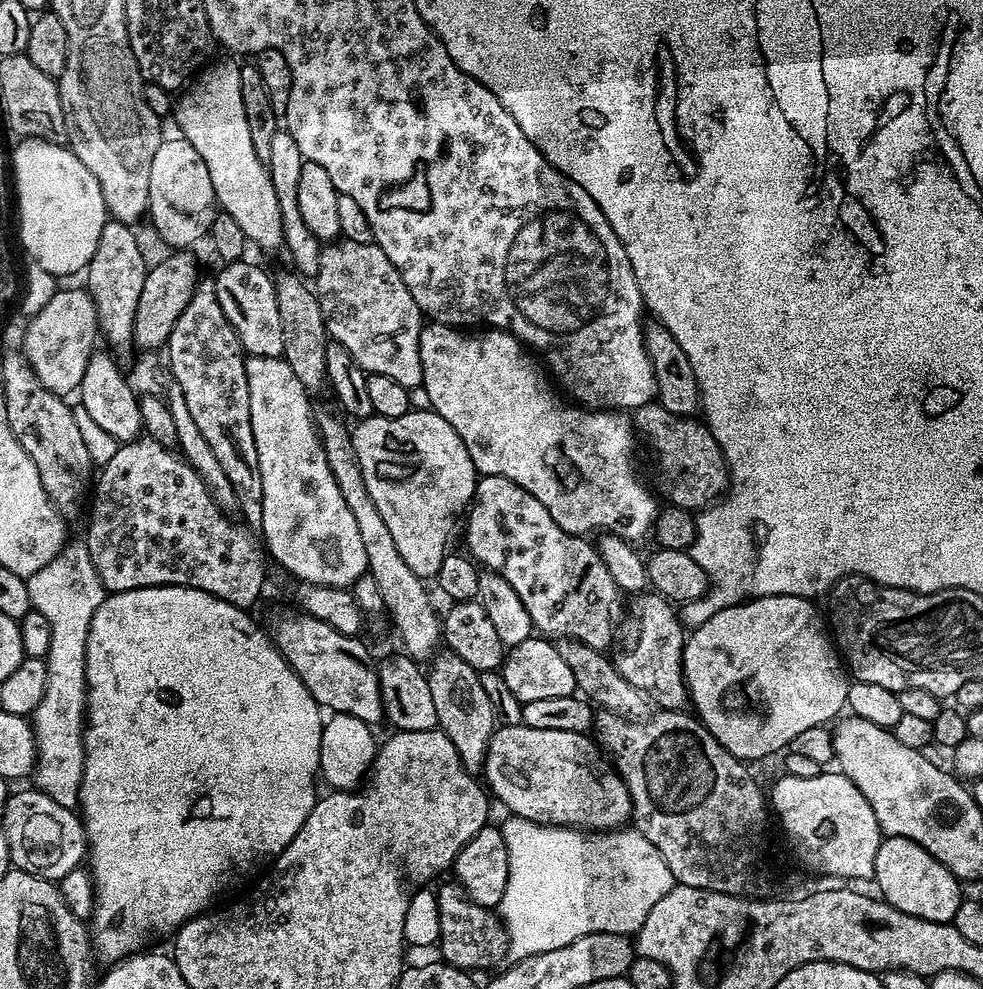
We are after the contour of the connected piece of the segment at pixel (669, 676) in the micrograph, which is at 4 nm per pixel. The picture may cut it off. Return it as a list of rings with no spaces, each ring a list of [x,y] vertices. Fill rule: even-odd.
[[[659,594],[639,597],[636,612],[640,621],[636,624],[636,645],[629,652],[614,656],[614,663],[632,686],[646,693],[653,705],[664,710],[680,710],[689,703],[688,686],[684,682],[684,646],[686,628],[677,609]]]

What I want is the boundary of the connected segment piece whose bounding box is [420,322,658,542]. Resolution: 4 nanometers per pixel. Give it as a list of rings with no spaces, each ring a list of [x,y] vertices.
[[[425,323],[420,330],[420,357],[424,367],[422,392],[432,403],[431,411],[458,430],[480,476],[501,476],[522,486],[522,490],[534,494],[550,510],[550,518],[562,530],[575,536],[603,530],[637,542],[653,535],[657,497],[654,492],[652,497],[651,490],[636,473],[632,455],[636,452],[638,433],[631,415],[620,410],[589,410],[572,402],[563,404],[556,397],[557,389],[548,385],[545,369],[532,361],[533,353],[526,350],[513,332],[505,332],[503,328],[461,330],[451,324]]]

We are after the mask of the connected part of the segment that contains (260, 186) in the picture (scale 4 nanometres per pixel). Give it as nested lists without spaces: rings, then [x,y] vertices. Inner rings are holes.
[[[232,60],[211,64],[191,81],[190,87],[183,93],[185,96],[175,101],[174,117],[180,127],[179,135],[198,150],[199,157],[210,172],[217,205],[223,215],[234,218],[234,222],[242,226],[242,234],[249,245],[257,244],[264,252],[281,251],[284,248],[284,231],[278,194],[265,161],[256,157],[254,142],[250,139],[250,126],[246,126],[241,65]]]

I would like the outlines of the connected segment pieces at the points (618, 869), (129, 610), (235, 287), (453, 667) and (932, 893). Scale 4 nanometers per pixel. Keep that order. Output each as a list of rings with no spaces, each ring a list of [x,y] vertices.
[[[509,815],[505,824],[499,825],[506,838],[508,851],[508,877],[498,916],[504,926],[508,942],[508,956],[513,961],[570,946],[574,938],[586,934],[609,932],[615,936],[635,934],[646,922],[646,914],[674,886],[666,858],[658,854],[650,842],[635,830],[581,830],[562,828],[554,824],[539,824],[521,816]]]
[[[163,584],[163,585],[162,585],[162,586],[161,586],[161,588],[139,588],[139,589],[138,589],[138,590],[126,590],[126,591],[125,591],[125,592],[113,592],[113,593],[111,593],[111,594],[108,594],[108,595],[105,595],[105,598],[104,598],[104,601],[103,601],[103,602],[101,602],[101,604],[100,604],[100,605],[99,605],[99,606],[98,606],[98,610],[97,610],[97,611],[96,611],[96,613],[95,613],[95,614],[94,614],[94,618],[93,618],[93,619],[92,619],[92,621],[91,621],[91,622],[90,622],[90,630],[89,630],[89,631],[88,631],[88,641],[87,641],[87,642],[86,642],[86,682],[87,682],[87,683],[88,683],[88,702],[87,702],[87,705],[86,705],[86,727],[85,727],[85,730],[84,730],[84,769],[83,769],[83,770],[82,770],[82,786],[81,786],[81,787],[80,787],[80,807],[79,807],[79,809],[78,809],[78,812],[79,812],[79,815],[80,815],[80,816],[81,816],[81,817],[82,817],[82,823],[83,823],[83,825],[84,825],[84,835],[85,835],[85,836],[87,836],[87,838],[88,838],[88,846],[87,846],[87,849],[86,849],[86,864],[87,864],[87,867],[88,867],[88,868],[89,868],[89,869],[90,869],[90,871],[91,871],[91,873],[92,873],[92,887],[93,887],[93,888],[95,888],[95,889],[96,889],[96,901],[95,901],[95,902],[94,902],[94,910],[93,910],[93,911],[92,911],[92,919],[91,919],[91,921],[90,921],[90,939],[91,939],[91,941],[92,941],[92,947],[93,947],[93,949],[94,949],[94,952],[95,952],[95,955],[96,955],[96,956],[97,956],[97,957],[99,957],[99,959],[100,959],[100,956],[101,956],[101,958],[102,958],[102,959],[104,959],[104,960],[109,960],[109,961],[108,961],[108,962],[115,962],[115,961],[118,961],[118,960],[123,960],[123,959],[124,959],[124,957],[126,957],[126,956],[131,956],[131,955],[133,955],[133,954],[135,954],[135,953],[137,953],[137,952],[139,952],[139,951],[141,951],[141,949],[143,949],[143,948],[144,948],[144,947],[145,947],[145,944],[144,944],[144,939],[146,939],[146,938],[147,938],[147,936],[148,936],[148,932],[152,932],[152,931],[156,931],[156,932],[168,932],[168,934],[172,934],[172,933],[175,933],[175,932],[176,932],[176,931],[177,931],[177,930],[179,930],[179,928],[181,928],[181,926],[182,926],[182,925],[184,925],[184,923],[186,923],[186,921],[187,921],[187,920],[190,920],[190,919],[192,919],[192,917],[193,917],[193,916],[198,916],[198,915],[201,915],[201,914],[203,914],[203,913],[205,913],[205,912],[207,912],[207,911],[209,911],[209,909],[211,909],[211,908],[212,908],[212,907],[213,907],[213,905],[215,905],[215,904],[216,904],[216,903],[214,903],[214,902],[215,902],[215,900],[216,900],[216,899],[218,899],[218,898],[219,898],[219,896],[220,896],[220,895],[222,895],[222,894],[223,894],[223,892],[228,892],[228,891],[230,891],[230,890],[231,890],[231,888],[232,888],[232,887],[234,887],[234,886],[235,886],[235,884],[236,884],[236,883],[238,883],[238,882],[239,882],[239,880],[240,880],[240,879],[242,879],[242,878],[243,878],[243,876],[248,876],[248,875],[250,875],[250,874],[251,874],[251,872],[252,872],[252,871],[254,871],[254,870],[255,870],[255,868],[256,868],[256,867],[258,867],[258,866],[259,866],[259,864],[260,864],[260,863],[262,863],[262,862],[263,862],[263,860],[265,860],[265,862],[268,862],[268,861],[271,861],[271,860],[272,860],[272,859],[273,859],[273,858],[275,858],[275,857],[277,857],[277,856],[279,856],[279,855],[280,855],[280,853],[281,853],[281,852],[283,852],[283,850],[284,850],[284,847],[286,847],[286,845],[287,845],[287,844],[288,844],[288,843],[290,843],[290,842],[291,842],[291,841],[292,841],[292,839],[293,839],[293,838],[294,838],[294,834],[298,834],[298,830],[302,830],[302,822],[306,822],[306,818],[307,818],[307,817],[308,817],[308,815],[309,815],[309,814],[310,814],[310,810],[311,810],[311,809],[312,809],[312,808],[313,808],[313,806],[314,806],[314,805],[315,805],[315,804],[316,804],[316,801],[317,801],[317,799],[318,799],[318,791],[317,791],[317,792],[316,792],[316,780],[317,780],[317,784],[318,784],[318,777],[319,777],[319,776],[320,776],[320,747],[321,747],[321,746],[322,746],[322,730],[323,730],[323,729],[324,729],[324,725],[325,725],[325,723],[326,723],[326,720],[325,720],[325,717],[324,717],[324,716],[323,716],[323,715],[322,715],[322,709],[321,709],[321,707],[320,707],[320,705],[319,705],[319,704],[317,704],[317,702],[316,702],[316,700],[315,700],[315,699],[314,699],[314,698],[313,698],[313,696],[312,696],[312,695],[311,695],[311,694],[310,694],[310,690],[306,690],[306,686],[305,686],[305,685],[304,685],[304,683],[303,683],[303,682],[302,682],[302,678],[298,678],[298,674],[294,674],[294,670],[293,670],[293,669],[292,669],[292,668],[291,668],[291,666],[290,666],[290,665],[288,665],[288,663],[287,663],[287,662],[286,662],[286,658],[285,658],[285,657],[284,657],[284,656],[283,656],[283,654],[282,654],[282,653],[281,653],[281,652],[280,652],[280,651],[278,651],[278,649],[277,649],[277,648],[276,648],[276,645],[275,645],[275,643],[274,643],[274,640],[273,640],[273,637],[272,637],[272,636],[271,636],[271,635],[269,635],[269,633],[268,633],[268,636],[267,636],[267,634],[266,634],[266,633],[264,633],[264,632],[263,632],[263,630],[262,630],[262,629],[260,629],[260,628],[259,628],[259,626],[258,626],[258,625],[256,625],[256,624],[255,624],[255,622],[254,622],[254,621],[252,621],[252,620],[251,620],[251,618],[250,618],[250,617],[248,617],[248,615],[249,615],[249,613],[248,613],[248,612],[247,612],[247,611],[245,611],[245,609],[242,609],[242,608],[235,608],[235,606],[234,606],[234,605],[232,605],[232,604],[231,604],[231,603],[230,603],[230,602],[226,602],[226,601],[225,601],[225,600],[219,600],[219,598],[217,598],[217,596],[211,596],[211,594],[209,594],[209,592],[203,592],[203,591],[202,591],[202,590],[198,590],[198,589],[197,589],[197,588],[183,588],[183,587],[182,587],[182,586],[178,586],[178,585],[177,585],[177,584]]]
[[[243,259],[224,264],[221,272],[214,276],[218,306],[222,306],[222,314],[226,314],[230,326],[234,326],[240,345],[248,356],[283,357],[284,335],[282,318],[278,318],[276,285],[271,275],[267,276],[258,265],[248,263]]]
[[[440,651],[431,657],[432,669],[429,667],[426,672],[436,722],[439,731],[454,742],[454,750],[458,750],[458,758],[466,771],[476,776],[484,769],[488,743],[498,727],[494,706],[490,706],[490,698],[486,698],[486,690],[482,690],[480,673],[472,669],[470,662],[462,662],[453,652]]]
[[[884,836],[878,846],[872,871],[874,884],[880,887],[879,895],[902,914],[914,914],[914,918],[926,918],[926,922],[951,924],[962,899],[961,881],[956,879],[934,854],[930,854],[918,842],[905,836]]]

